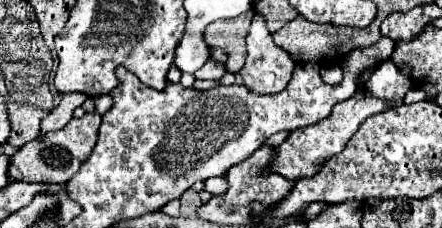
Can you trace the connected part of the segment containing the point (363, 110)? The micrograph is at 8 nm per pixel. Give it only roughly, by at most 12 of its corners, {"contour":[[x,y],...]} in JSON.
{"contour":[[370,93],[292,131],[272,171],[298,181],[338,155],[358,125],[388,109]]}

